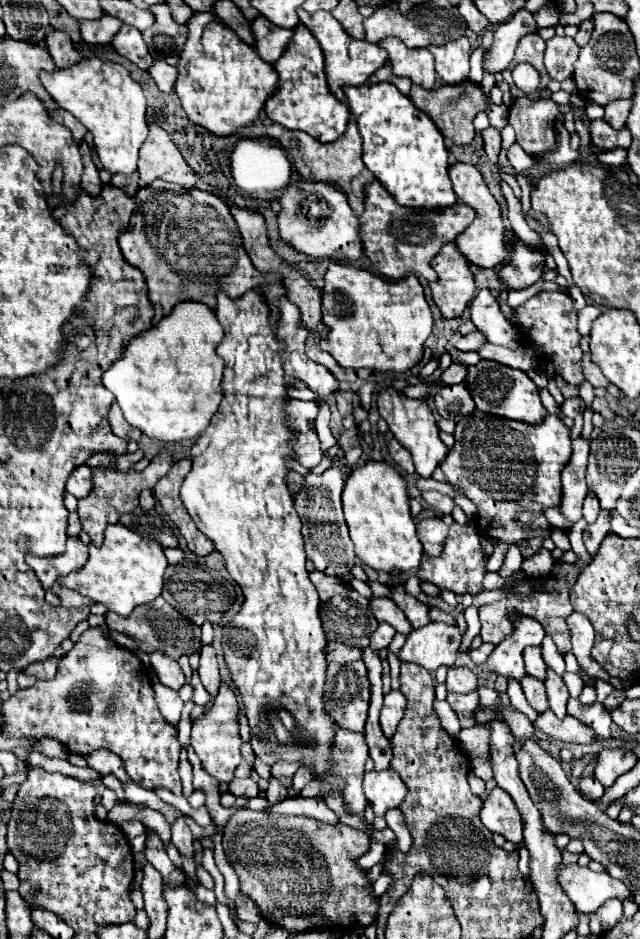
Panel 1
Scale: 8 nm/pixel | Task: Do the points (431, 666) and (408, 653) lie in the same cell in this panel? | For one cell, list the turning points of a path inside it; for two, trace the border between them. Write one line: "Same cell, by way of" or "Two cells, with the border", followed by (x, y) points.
Same cell, by way of (413, 658)

